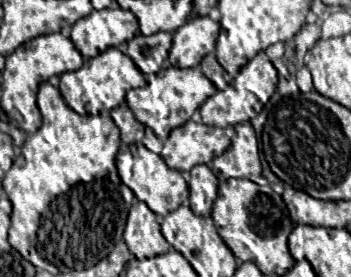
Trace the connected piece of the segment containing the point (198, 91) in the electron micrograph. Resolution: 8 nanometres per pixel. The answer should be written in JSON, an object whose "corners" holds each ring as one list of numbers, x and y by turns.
{"corners":[[166,68,154,74,147,82,148,86,131,89,125,100,135,118,154,130,158,138,166,138,172,128,182,126,194,114,194,110,216,92,216,86,198,70,198,68]]}

